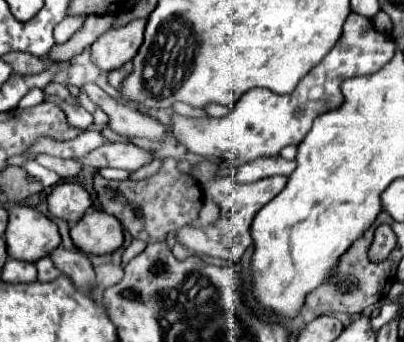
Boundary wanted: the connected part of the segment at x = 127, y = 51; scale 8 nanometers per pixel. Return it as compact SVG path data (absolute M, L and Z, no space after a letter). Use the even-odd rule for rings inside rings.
M136 19L124 27L112 27L92 47L90 59L102 71L114 71L132 61L144 41L146 19Z

